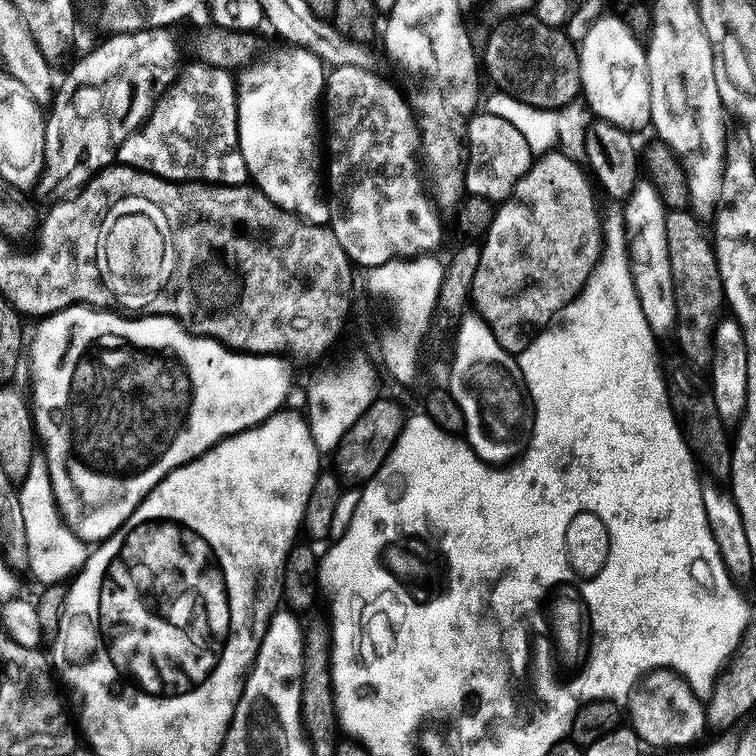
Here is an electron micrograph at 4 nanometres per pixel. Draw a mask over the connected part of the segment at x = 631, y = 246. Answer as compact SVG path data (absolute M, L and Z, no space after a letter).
M647 178L637 179L628 199L623 201L622 215L628 237L628 269L634 278L634 290L638 290L638 302L642 302L642 314L657 337L671 333L677 327L674 278L670 274L670 250L666 246L666 205L660 192Z

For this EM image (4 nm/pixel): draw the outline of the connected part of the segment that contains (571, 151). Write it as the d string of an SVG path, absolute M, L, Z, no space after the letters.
M496 90L493 93L489 100L487 97L483 101L483 111L498 118L506 118L506 122L510 122L510 126L514 126L514 130L518 130L522 138L526 138L533 154L543 154L556 149L573 158L583 157L584 135L590 127L590 113L583 103L573 102L560 108L536 107L510 92Z

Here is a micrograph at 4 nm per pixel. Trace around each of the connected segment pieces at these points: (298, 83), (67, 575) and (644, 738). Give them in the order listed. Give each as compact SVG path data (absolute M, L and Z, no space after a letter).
M284 46L280 60L257 59L239 73L235 83L238 156L244 159L252 175L251 183L282 210L311 222L327 221L330 208L320 201L320 188L316 185L316 167L322 164L321 157L320 160L316 157L316 120L318 124L318 109L322 104L326 83L325 61L303 47Z
M33 455L30 468L26 470L24 479L19 481L18 491L22 506L26 568L32 571L33 578L40 586L64 584L79 572L86 562L90 548L62 518L50 486L48 463L44 461L43 455Z
M656 669L649 673L629 696L626 712L630 714L633 732L645 745L686 746L708 730L707 713L701 699L672 669Z

